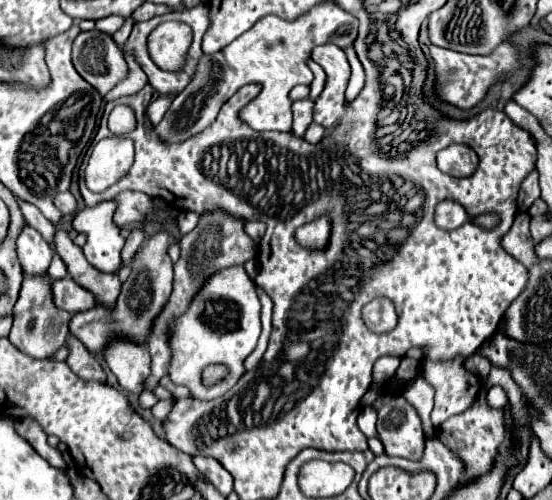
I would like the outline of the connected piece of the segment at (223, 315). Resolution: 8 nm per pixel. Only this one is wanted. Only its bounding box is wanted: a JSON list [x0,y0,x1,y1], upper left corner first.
[169,266,261,400]

